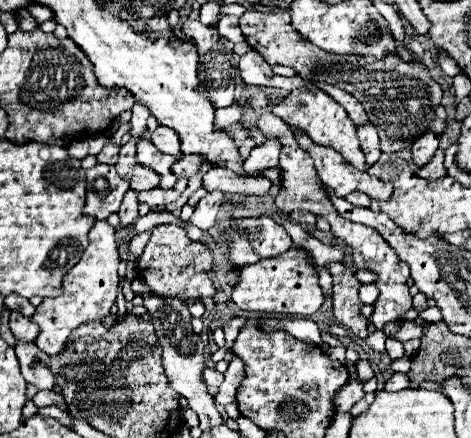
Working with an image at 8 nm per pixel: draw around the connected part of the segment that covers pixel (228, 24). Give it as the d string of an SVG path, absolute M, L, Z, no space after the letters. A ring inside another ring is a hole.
M225 16L225 18L221 18L221 22L219 22L217 30L219 30L219 36L227 38L227 40L229 40L229 42L233 42L233 44L237 44L237 42L243 42L243 40L245 40L235 16Z

